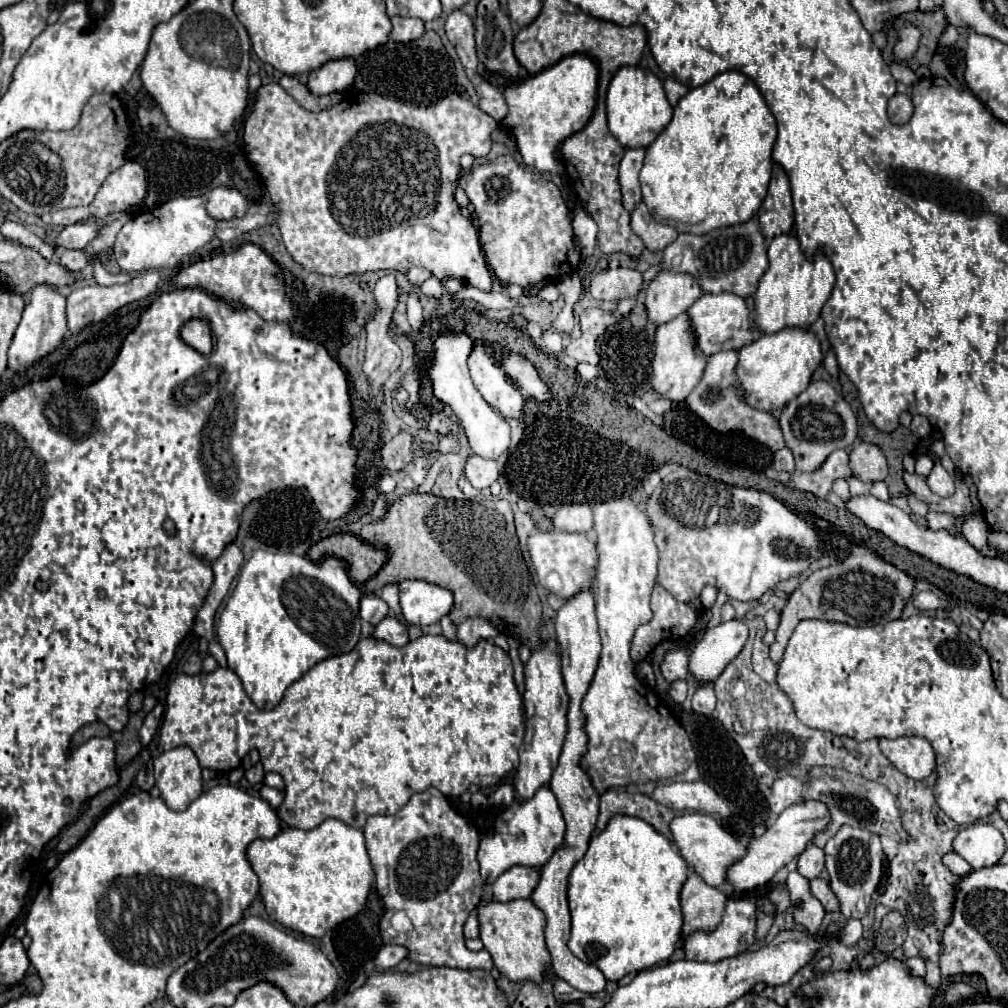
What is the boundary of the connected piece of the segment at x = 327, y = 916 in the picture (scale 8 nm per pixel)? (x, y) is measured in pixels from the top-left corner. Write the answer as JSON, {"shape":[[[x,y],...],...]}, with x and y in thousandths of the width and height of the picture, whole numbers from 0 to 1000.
{"shape":[[[332,812],[322,813],[318,819],[311,823],[283,821],[269,833],[253,833],[247,839],[245,849],[251,863],[257,869],[259,891],[263,895],[265,907],[277,917],[309,931],[320,931],[322,925],[326,925],[340,913],[354,909],[362,901],[366,885],[372,877],[372,865],[368,861],[360,825]]]}

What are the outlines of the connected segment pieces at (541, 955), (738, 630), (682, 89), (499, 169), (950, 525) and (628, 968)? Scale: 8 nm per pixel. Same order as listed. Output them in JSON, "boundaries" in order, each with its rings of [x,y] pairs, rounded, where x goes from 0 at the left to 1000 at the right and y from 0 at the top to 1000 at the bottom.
{"boundaries":[[[[479,893],[475,897],[477,933],[485,942],[491,960],[509,974],[529,974],[537,976],[541,970],[551,974],[551,964],[547,958],[547,948],[541,937],[541,909],[527,893],[507,893],[489,895]]],[[[721,615],[701,625],[697,633],[688,641],[684,653],[684,665],[691,671],[691,677],[711,675],[717,663],[735,647],[741,637],[743,623],[737,615]]],[[[662,77],[658,82],[658,86],[662,97],[664,97],[664,101],[666,101],[668,105],[684,91],[684,87],[682,87],[680,83],[672,81],[670,77]]],[[[499,155],[485,163],[469,165],[455,177],[455,185],[463,190],[475,218],[475,240],[481,260],[499,282],[535,282],[543,276],[555,276],[572,268],[576,252],[570,248],[564,206],[551,183],[541,183],[539,175],[523,173],[507,155]]],[[[922,508],[918,512],[920,516],[920,522],[924,526],[934,526],[934,524],[939,524],[941,528],[947,528],[949,526],[949,520],[953,520],[957,514],[947,514],[947,512],[941,512],[941,510],[930,510],[930,508]]],[[[608,810],[602,821],[588,829],[580,849],[568,859],[563,875],[566,903],[564,942],[578,954],[592,958],[602,972],[612,974],[624,964],[642,962],[664,952],[676,929],[674,885],[682,873],[682,855],[674,843],[646,817],[628,810]]]]}

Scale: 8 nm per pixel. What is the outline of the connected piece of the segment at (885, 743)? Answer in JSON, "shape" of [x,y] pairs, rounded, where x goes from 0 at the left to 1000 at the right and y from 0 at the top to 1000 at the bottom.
{"shape":[[[896,730],[888,734],[872,732],[872,742],[884,754],[884,758],[888,758],[888,762],[906,774],[916,774],[928,762],[928,746],[914,730]]]}

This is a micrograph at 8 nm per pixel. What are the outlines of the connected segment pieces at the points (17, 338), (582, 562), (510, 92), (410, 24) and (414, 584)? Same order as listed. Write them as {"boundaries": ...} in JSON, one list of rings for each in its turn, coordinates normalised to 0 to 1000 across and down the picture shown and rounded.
{"boundaries":[[[[39,282],[31,290],[31,298],[23,308],[23,315],[15,327],[11,345],[9,345],[9,367],[19,369],[29,365],[39,353],[55,347],[66,331],[66,315],[64,315],[64,294],[59,292],[49,282]]],[[[531,528],[523,534],[523,546],[529,558],[529,563],[535,571],[537,581],[555,593],[563,595],[578,583],[588,581],[590,562],[592,562],[592,544],[580,530],[564,530],[564,528]]],[[[570,54],[555,60],[555,63],[541,67],[531,75],[507,81],[499,87],[505,113],[495,123],[509,131],[523,165],[547,173],[559,171],[559,165],[551,157],[551,151],[563,135],[574,131],[584,121],[590,107],[592,73],[594,67],[590,60],[578,54]]],[[[390,16],[390,32],[388,32],[388,40],[392,42],[406,42],[406,40],[414,40],[420,36],[420,20],[416,18],[400,18],[400,16]]],[[[400,575],[398,585],[398,607],[406,619],[426,621],[445,609],[449,601],[449,587],[422,577],[422,575]]]]}

